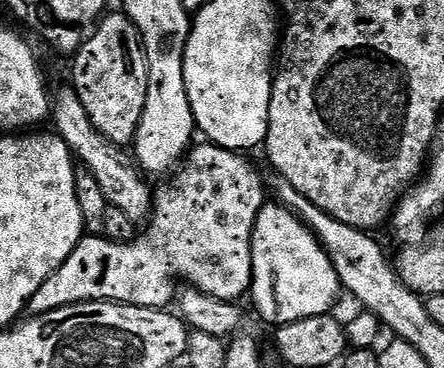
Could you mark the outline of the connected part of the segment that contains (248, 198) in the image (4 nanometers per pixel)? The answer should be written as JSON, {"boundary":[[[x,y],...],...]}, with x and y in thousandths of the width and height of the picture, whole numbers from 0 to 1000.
{"boundary":[[[477,389],[459,391],[437,391],[423,408],[414,435],[405,440],[403,457],[390,470],[394,473],[392,481],[374,503],[363,503],[356,514],[351,505],[349,522],[340,535],[340,587],[331,601],[336,625],[320,644],[315,636],[306,652],[270,658],[250,655],[234,639],[185,641],[182,658],[169,671],[169,682],[160,682],[155,701],[101,761],[97,780],[88,780],[88,791],[79,791],[79,802],[68,813],[61,832],[63,848],[81,856],[86,851],[104,851],[106,845],[124,845],[133,834],[176,829],[189,818],[259,818],[268,829],[311,829],[313,834],[331,834],[333,840],[369,840],[392,815],[394,783],[390,785],[390,761],[396,753],[410,753],[417,769],[423,769],[432,783],[457,791],[495,818],[532,821],[536,813],[543,813],[534,807],[547,804],[550,796],[554,804],[563,793],[570,769],[570,620],[574,617],[574,595],[583,584],[583,573],[601,552],[601,503],[588,495],[586,465],[552,429],[559,424],[520,405],[505,405]]]}

